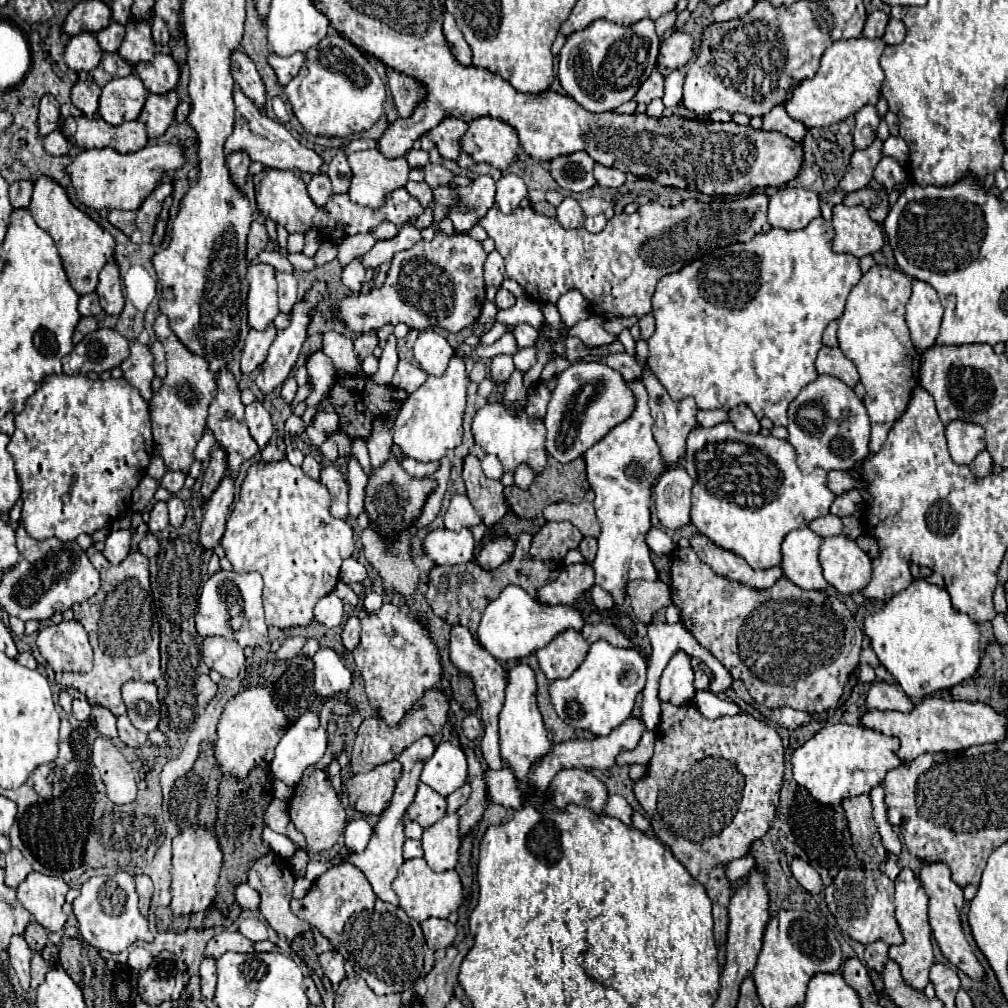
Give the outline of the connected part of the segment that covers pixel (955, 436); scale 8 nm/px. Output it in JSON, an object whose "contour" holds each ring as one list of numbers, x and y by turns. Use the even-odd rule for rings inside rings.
{"contour":[[954,420,946,426,950,456,956,464,970,464,982,450,986,450,984,428,972,422]]}

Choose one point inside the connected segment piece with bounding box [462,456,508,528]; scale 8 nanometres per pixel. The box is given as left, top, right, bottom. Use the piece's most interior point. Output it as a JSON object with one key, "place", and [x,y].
{"place":[487,497]}

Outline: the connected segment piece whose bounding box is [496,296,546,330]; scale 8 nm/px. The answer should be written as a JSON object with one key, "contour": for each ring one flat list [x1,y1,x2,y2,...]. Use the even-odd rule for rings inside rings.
{"contour":[[528,296,518,298,516,304,508,310,498,310,496,322,502,322,502,324,508,324,508,326,516,326,516,324,526,322,526,324,534,326,536,330,542,330,546,326,546,320,544,320,540,306]]}

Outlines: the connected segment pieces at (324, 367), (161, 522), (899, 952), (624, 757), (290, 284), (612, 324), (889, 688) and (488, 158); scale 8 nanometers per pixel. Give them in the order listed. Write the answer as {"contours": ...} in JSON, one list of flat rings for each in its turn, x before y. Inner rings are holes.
{"contours":[[[318,350,310,356,306,368,314,380,314,390,306,398,306,408,312,408,312,406,318,406,318,402,330,392,330,386,334,384,334,378,336,378,336,372,332,368,330,358,322,350]],[[156,502,152,512,150,512,150,522,148,528,150,532,160,532,168,526,168,510,166,510,166,502]],[[902,868,898,878,894,880,896,886,896,920,902,928,904,934,904,944,902,946,890,946,890,958,896,960,902,968,902,976,906,984,910,984,916,990,924,990,928,980,928,972,934,964,934,954,932,954,932,940,930,940,930,924,928,924,928,896,920,884,920,880,914,876,910,868]],[[644,732,642,738,640,738,640,742,638,742,638,746,634,750,622,752,618,756,618,764,620,766,632,766,632,764,646,766,648,760,652,758,652,754,654,754,654,738,656,738,654,732]],[[276,272,276,280,278,280,278,308,280,312,290,312,298,300,296,278,292,274]],[[612,318,612,320,608,320,608,322,604,322,604,328,608,328,608,332,612,332,612,334,620,334,624,328,630,328,630,326,634,326,638,320,636,318]],[[886,682,872,684,866,696,866,706,868,710,898,710,898,712,910,712,914,708,912,700,902,690]],[[476,118,460,138,460,148,476,162,488,162,498,170,506,170,516,158,518,134,502,120]]]}

